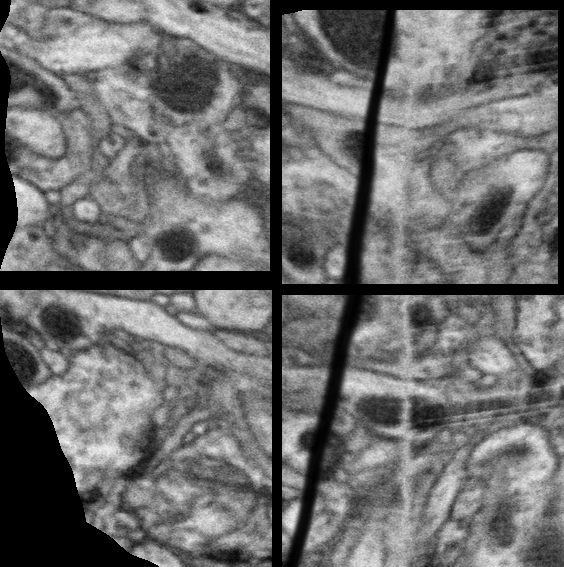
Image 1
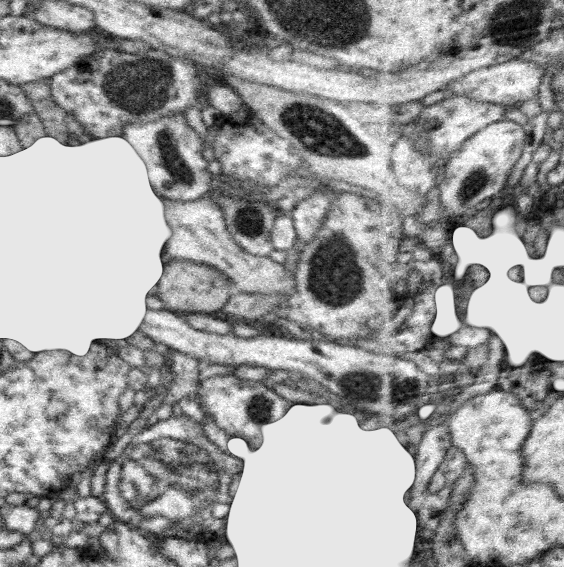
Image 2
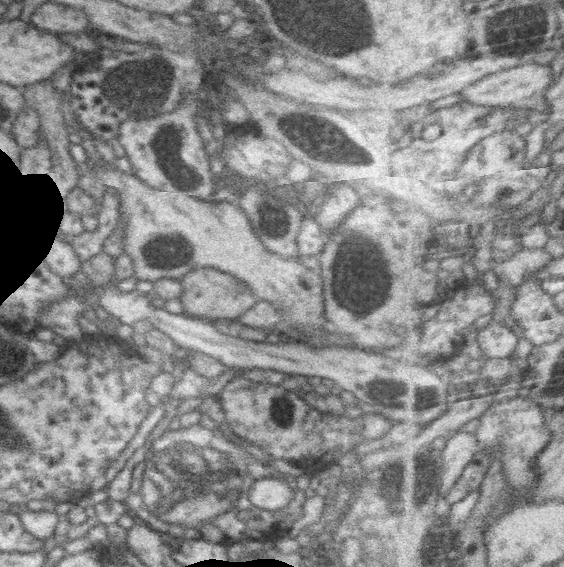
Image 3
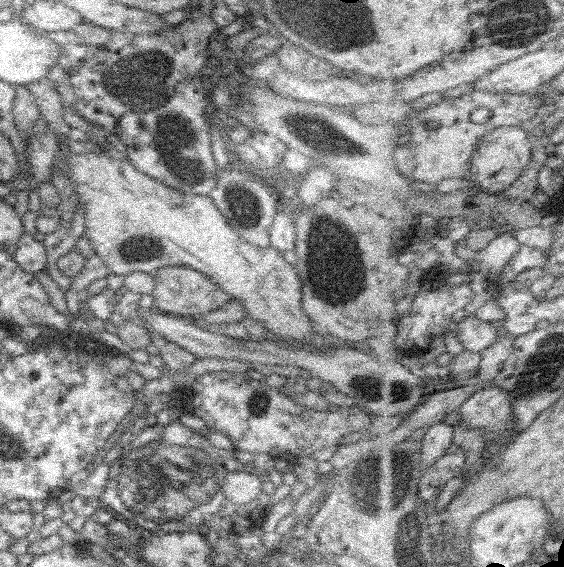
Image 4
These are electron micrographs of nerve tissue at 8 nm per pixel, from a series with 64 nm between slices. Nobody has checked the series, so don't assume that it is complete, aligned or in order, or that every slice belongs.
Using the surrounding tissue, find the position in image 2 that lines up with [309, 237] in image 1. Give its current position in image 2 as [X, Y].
[258, 211]

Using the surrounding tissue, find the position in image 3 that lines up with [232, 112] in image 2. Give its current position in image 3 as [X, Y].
[232, 117]

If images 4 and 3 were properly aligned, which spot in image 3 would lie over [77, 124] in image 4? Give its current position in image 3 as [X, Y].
[76, 127]

